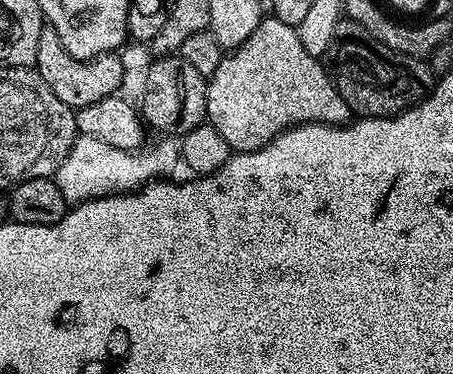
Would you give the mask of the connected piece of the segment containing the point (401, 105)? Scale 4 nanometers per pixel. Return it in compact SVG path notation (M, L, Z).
M335 27L325 55L327 74L337 92L341 92L345 104L349 104L352 115L360 118L389 118L392 114L400 114L416 105L417 100L426 98L433 85L433 82L417 78L417 68L412 59L392 50L391 58L387 58L387 54L379 54L379 50L375 50L377 43L376 38L371 46L367 46L367 42L355 42L355 38L343 38Z

